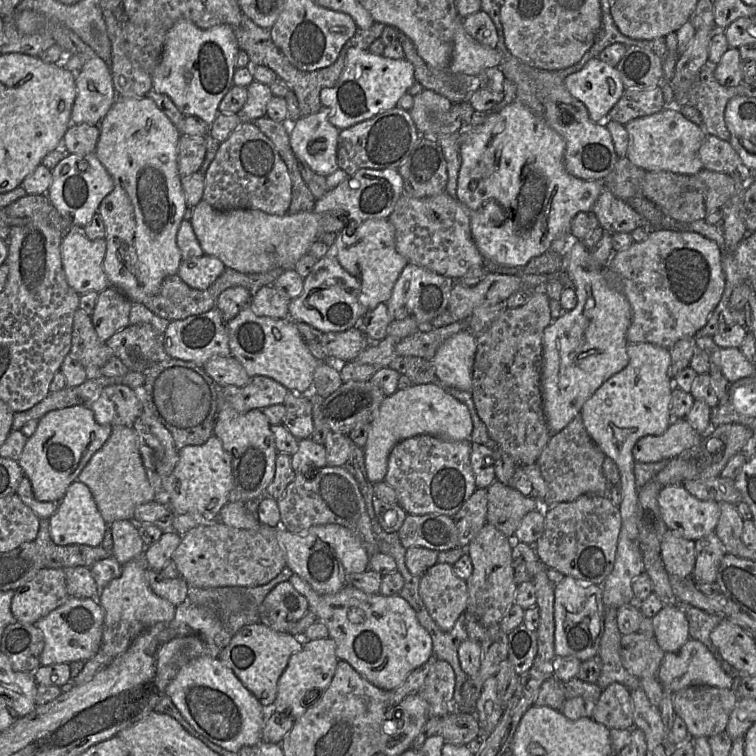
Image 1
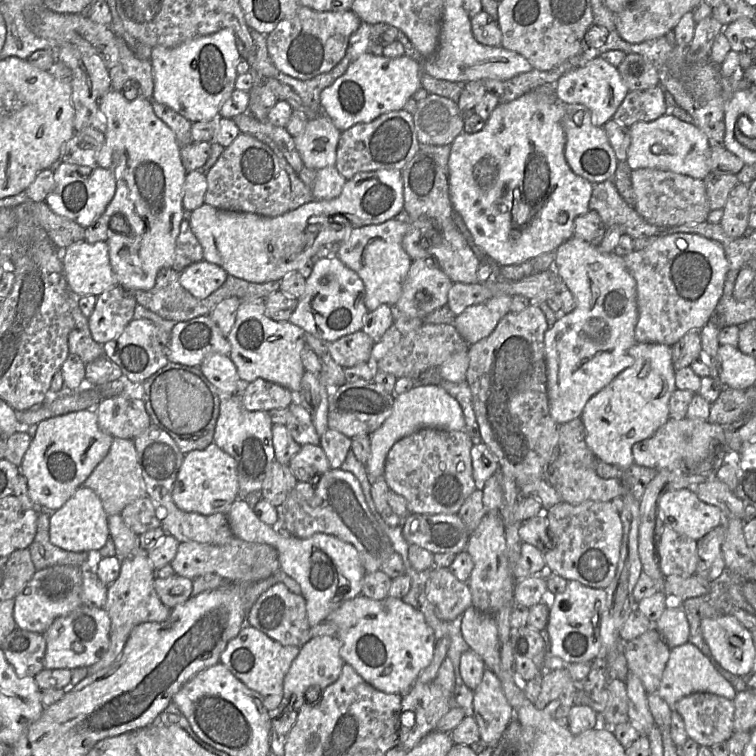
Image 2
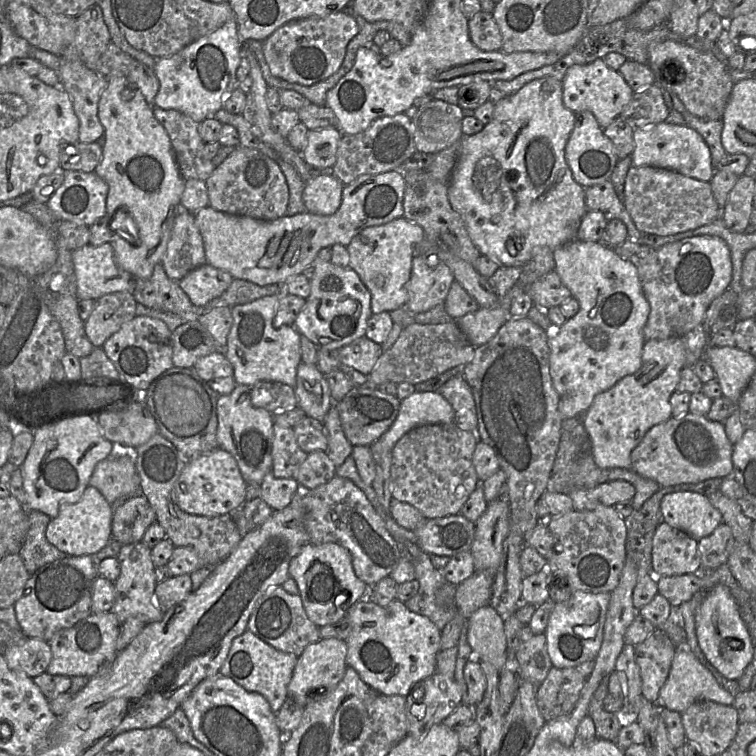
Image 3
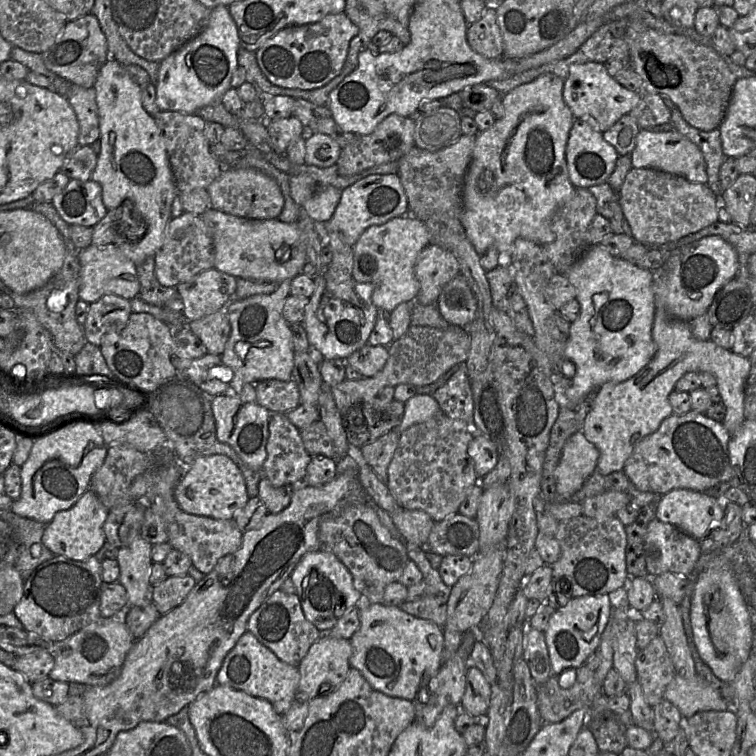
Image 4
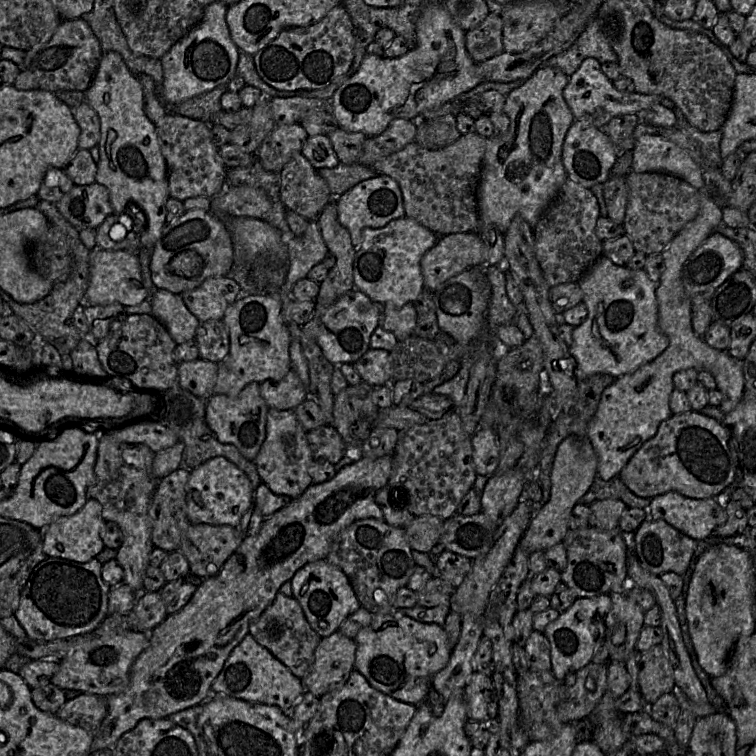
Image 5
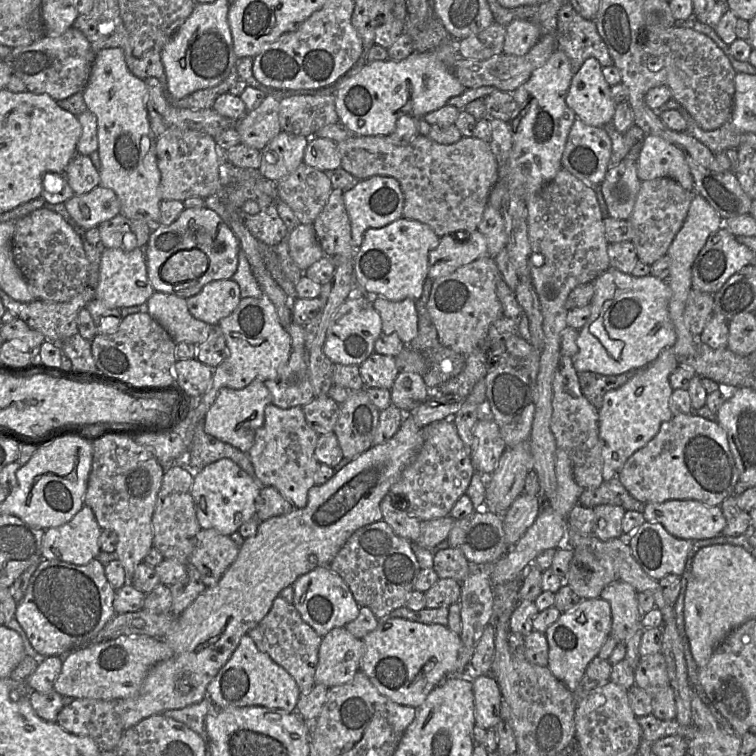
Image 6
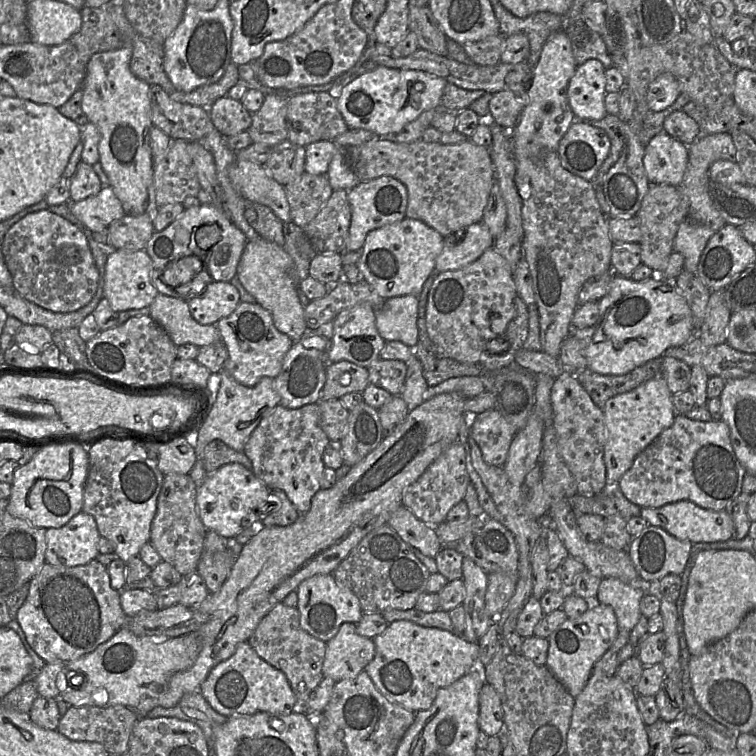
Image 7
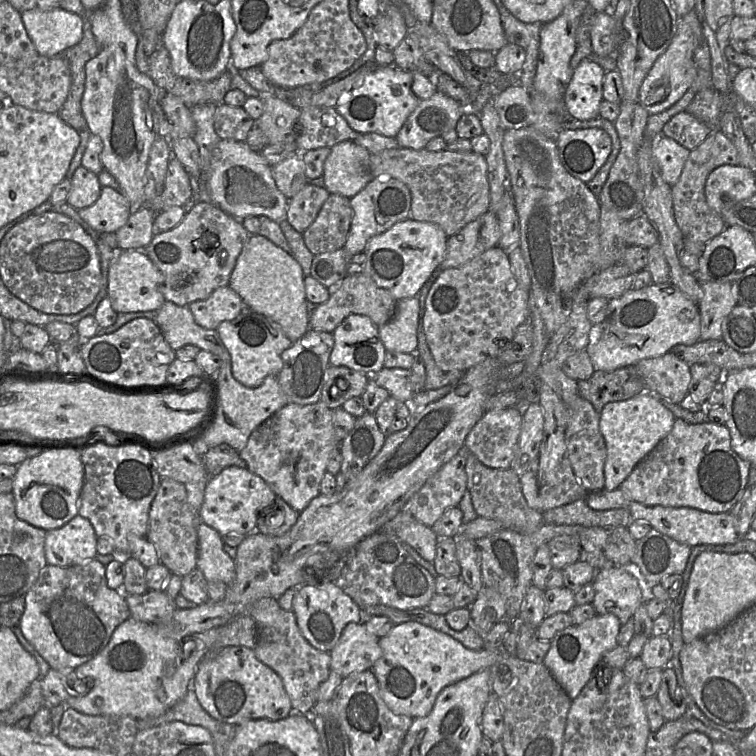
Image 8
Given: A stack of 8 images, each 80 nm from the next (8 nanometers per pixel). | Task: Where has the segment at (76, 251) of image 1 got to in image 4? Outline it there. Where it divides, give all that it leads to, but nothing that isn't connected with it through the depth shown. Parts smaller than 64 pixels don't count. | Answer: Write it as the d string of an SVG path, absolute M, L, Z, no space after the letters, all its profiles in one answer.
M91 245L79 252L80 286L79 298L86 303L94 303L105 295L117 295L132 300L138 297L140 282L137 265L129 260L119 249L118 245Z

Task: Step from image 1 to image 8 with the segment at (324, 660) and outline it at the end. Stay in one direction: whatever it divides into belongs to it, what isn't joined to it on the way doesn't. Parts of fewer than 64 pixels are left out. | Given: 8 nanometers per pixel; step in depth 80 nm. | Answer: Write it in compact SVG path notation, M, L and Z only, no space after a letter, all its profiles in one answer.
M348 623L329 652L331 670L342 677L371 669L382 656L379 637L371 633L365 623Z

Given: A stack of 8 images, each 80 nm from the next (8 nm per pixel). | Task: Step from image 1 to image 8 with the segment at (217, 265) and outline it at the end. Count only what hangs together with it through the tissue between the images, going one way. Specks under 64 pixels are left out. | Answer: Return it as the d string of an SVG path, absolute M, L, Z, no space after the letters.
M227 285L218 287L208 298L192 302L188 307L199 326L217 330L220 323L236 319L242 313L244 303Z

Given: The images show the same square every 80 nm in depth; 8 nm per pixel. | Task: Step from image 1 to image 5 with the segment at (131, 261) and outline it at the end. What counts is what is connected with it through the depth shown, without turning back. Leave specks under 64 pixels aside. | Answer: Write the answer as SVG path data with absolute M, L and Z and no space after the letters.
M118 52L102 55L85 101L96 111L100 120L100 159L97 164L96 183L109 191L113 213L125 213L129 203L136 204L146 216L145 229L140 233L140 246L153 248L161 237L166 223L166 202L170 198L167 168L156 126L144 112L144 92L137 76L127 68Z

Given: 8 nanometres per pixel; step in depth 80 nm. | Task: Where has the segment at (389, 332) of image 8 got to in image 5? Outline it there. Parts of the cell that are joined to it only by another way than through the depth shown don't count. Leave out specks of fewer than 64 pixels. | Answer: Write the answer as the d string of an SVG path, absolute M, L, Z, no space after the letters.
M408 302L402 307L396 307L392 303L382 305L381 326L393 332L398 341L405 340L413 335L416 325L416 310L413 302Z

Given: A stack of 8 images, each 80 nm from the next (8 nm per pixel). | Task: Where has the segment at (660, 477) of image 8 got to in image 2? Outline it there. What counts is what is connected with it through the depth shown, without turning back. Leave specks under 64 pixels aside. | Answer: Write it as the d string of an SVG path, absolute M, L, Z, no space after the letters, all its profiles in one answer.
M688 417L675 419L671 418L661 426L656 433L644 439L632 447L634 463L639 466L662 469L679 469L685 474L712 473L714 462L724 460L715 454L717 445L718 453L729 453L726 444L724 427L708 420L693 420Z

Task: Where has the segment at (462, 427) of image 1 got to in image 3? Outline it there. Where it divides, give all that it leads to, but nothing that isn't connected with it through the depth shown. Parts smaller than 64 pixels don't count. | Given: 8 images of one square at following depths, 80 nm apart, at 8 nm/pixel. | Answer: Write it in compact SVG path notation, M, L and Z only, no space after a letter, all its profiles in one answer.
M414 392L400 401L398 415L377 442L392 451L397 441L411 429L425 424L454 423L454 410L438 392Z

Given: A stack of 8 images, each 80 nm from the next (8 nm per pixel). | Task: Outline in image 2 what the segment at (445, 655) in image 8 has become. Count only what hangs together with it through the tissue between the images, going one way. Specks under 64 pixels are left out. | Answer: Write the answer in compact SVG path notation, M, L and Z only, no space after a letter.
M360 594L334 610L328 617L336 624L337 637L341 640L341 657L353 666L356 672L370 685L385 693L404 695L416 682L419 674L432 661L437 639L423 613L401 598L386 597L382 600L368 598Z

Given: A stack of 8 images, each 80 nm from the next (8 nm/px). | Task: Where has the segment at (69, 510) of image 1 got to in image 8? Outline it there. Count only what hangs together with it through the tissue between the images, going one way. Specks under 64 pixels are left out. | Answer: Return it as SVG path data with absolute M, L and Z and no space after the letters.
M76 514L61 527L46 530L44 554L47 564L66 567L94 559L96 538L91 523Z

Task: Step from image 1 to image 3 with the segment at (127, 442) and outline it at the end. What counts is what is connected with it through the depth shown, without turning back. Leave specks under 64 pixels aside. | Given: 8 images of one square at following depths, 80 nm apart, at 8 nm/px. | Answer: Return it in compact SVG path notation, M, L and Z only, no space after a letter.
M113 444L111 454L94 468L89 486L96 488L111 508L118 499L139 493L136 449Z

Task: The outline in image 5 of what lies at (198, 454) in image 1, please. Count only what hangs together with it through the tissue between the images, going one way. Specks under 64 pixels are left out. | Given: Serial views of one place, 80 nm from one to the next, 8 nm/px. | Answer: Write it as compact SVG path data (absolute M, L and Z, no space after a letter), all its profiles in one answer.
M223 456L214 457L189 474L186 485L187 516L191 524L239 527L242 516L254 504L254 492L249 478L241 469Z

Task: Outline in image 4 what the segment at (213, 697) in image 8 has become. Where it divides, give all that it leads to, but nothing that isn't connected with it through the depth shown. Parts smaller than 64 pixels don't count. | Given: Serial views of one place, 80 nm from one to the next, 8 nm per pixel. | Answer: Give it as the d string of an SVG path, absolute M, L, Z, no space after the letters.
M246 631L226 655L216 678L218 685L243 691L251 696L268 700L274 710L285 714L298 693L300 673L298 667L280 660L250 632Z

